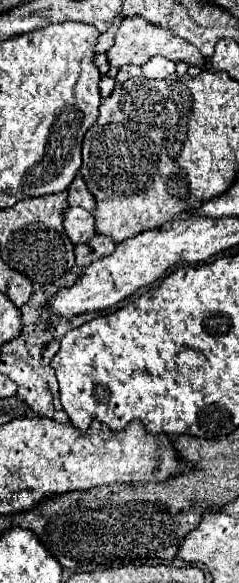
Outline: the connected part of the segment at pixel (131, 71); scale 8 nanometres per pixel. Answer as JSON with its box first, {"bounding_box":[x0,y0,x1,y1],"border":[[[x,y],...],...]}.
{"bounding_box":[115,66,141,84],"border":[[[123,66],[123,68],[117,72],[115,82],[117,82],[117,84],[123,84],[125,80],[129,80],[129,78],[133,78],[133,76],[141,76],[141,68],[139,68],[139,66]]]}

